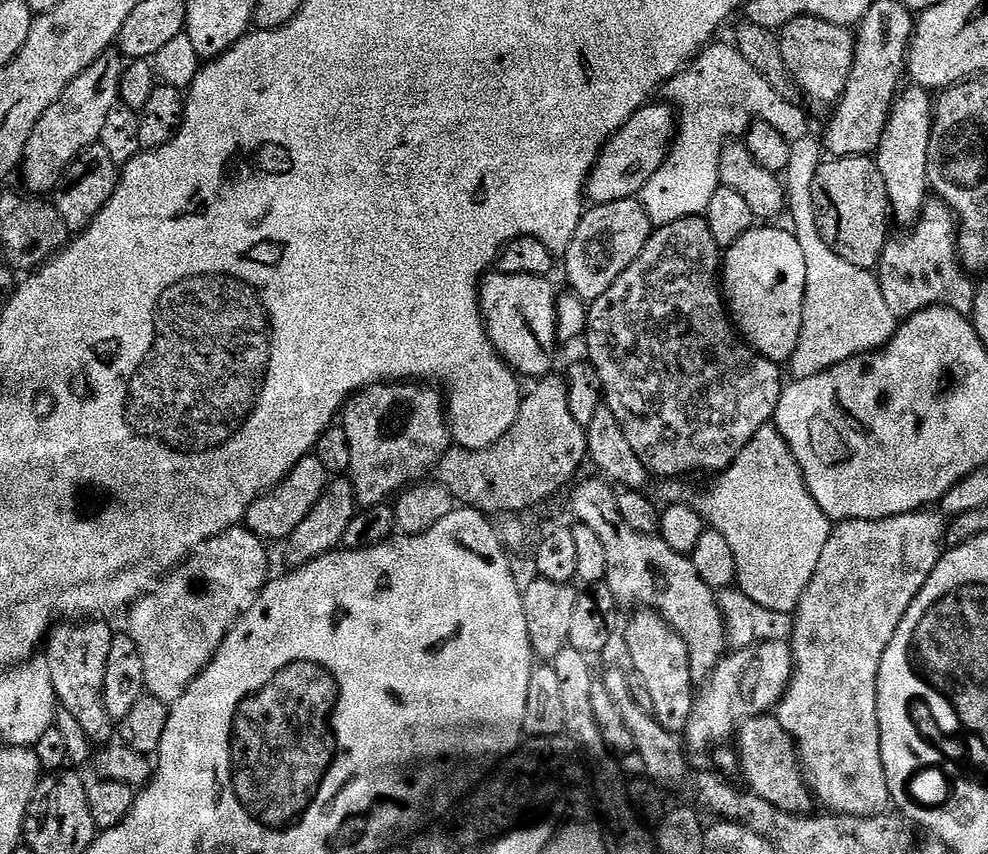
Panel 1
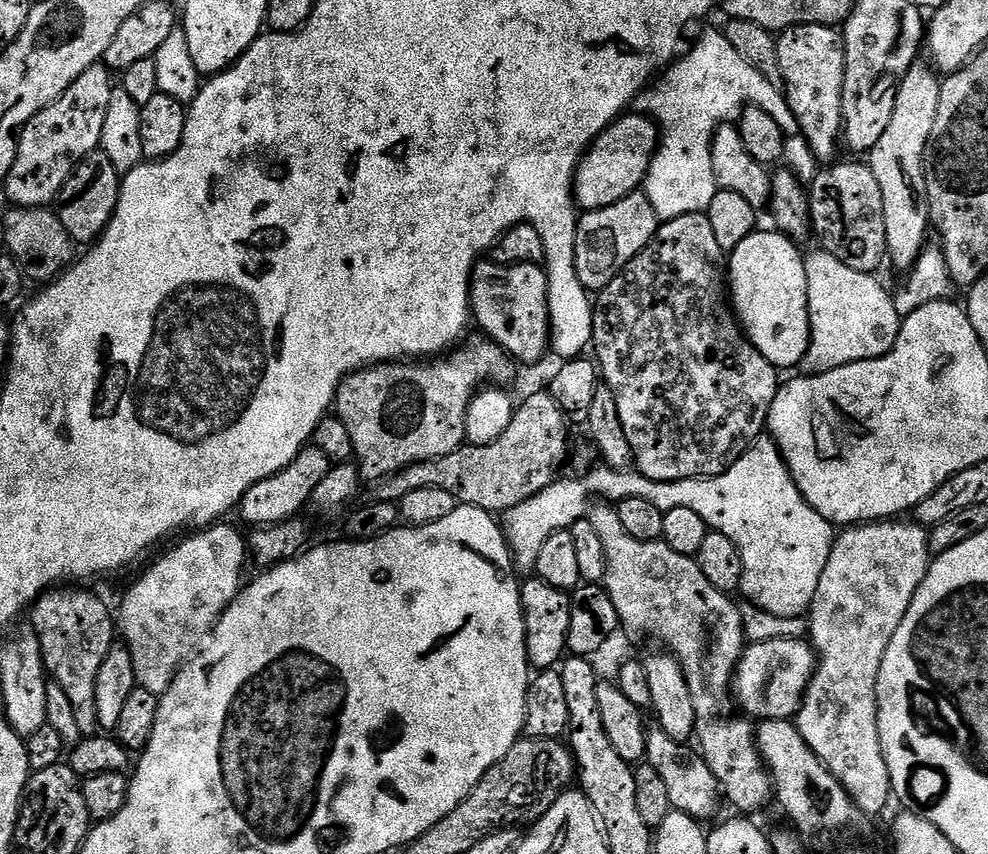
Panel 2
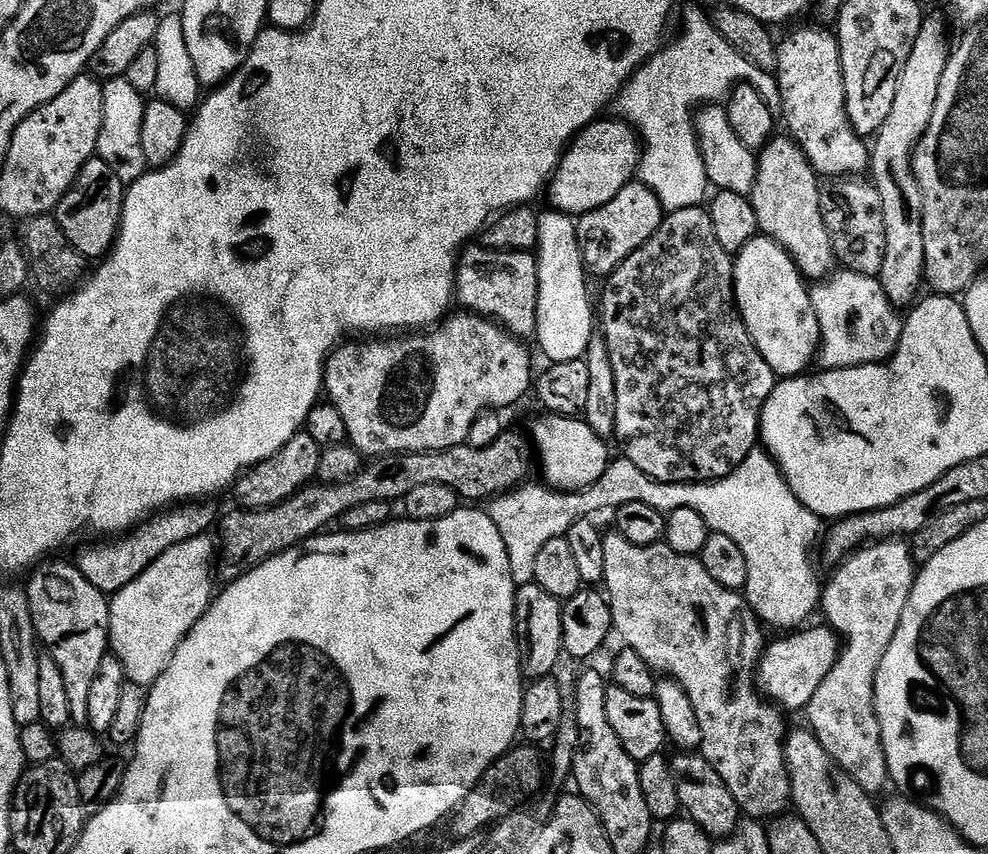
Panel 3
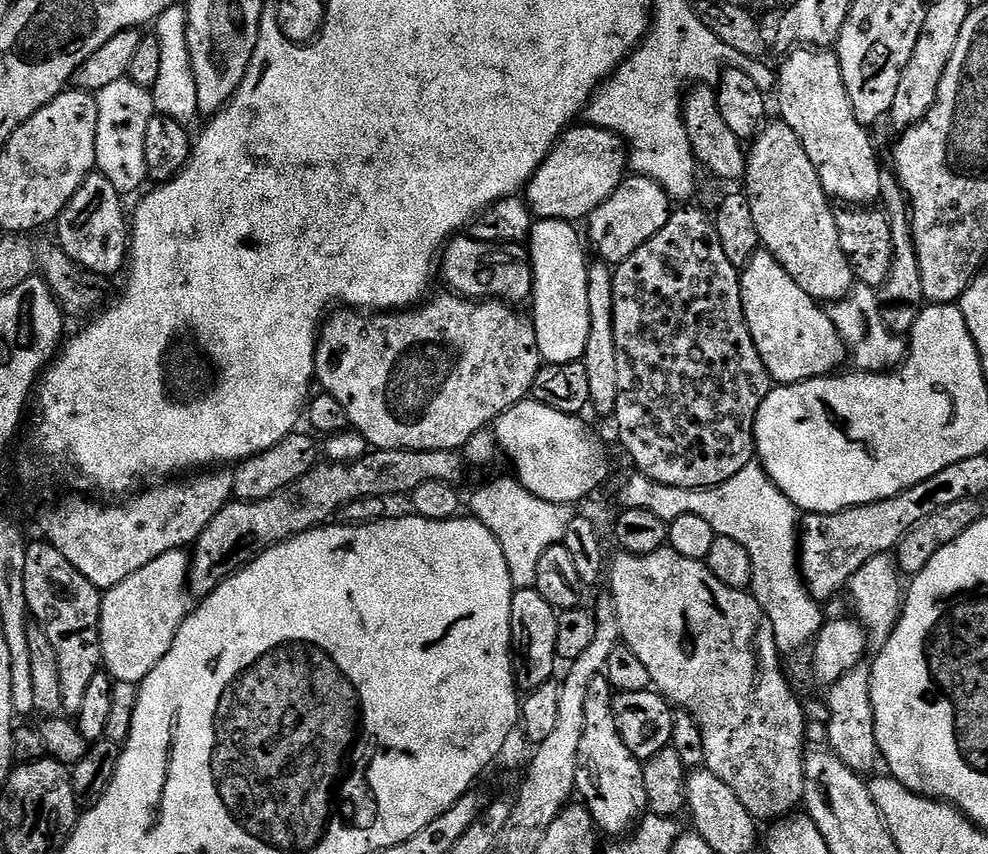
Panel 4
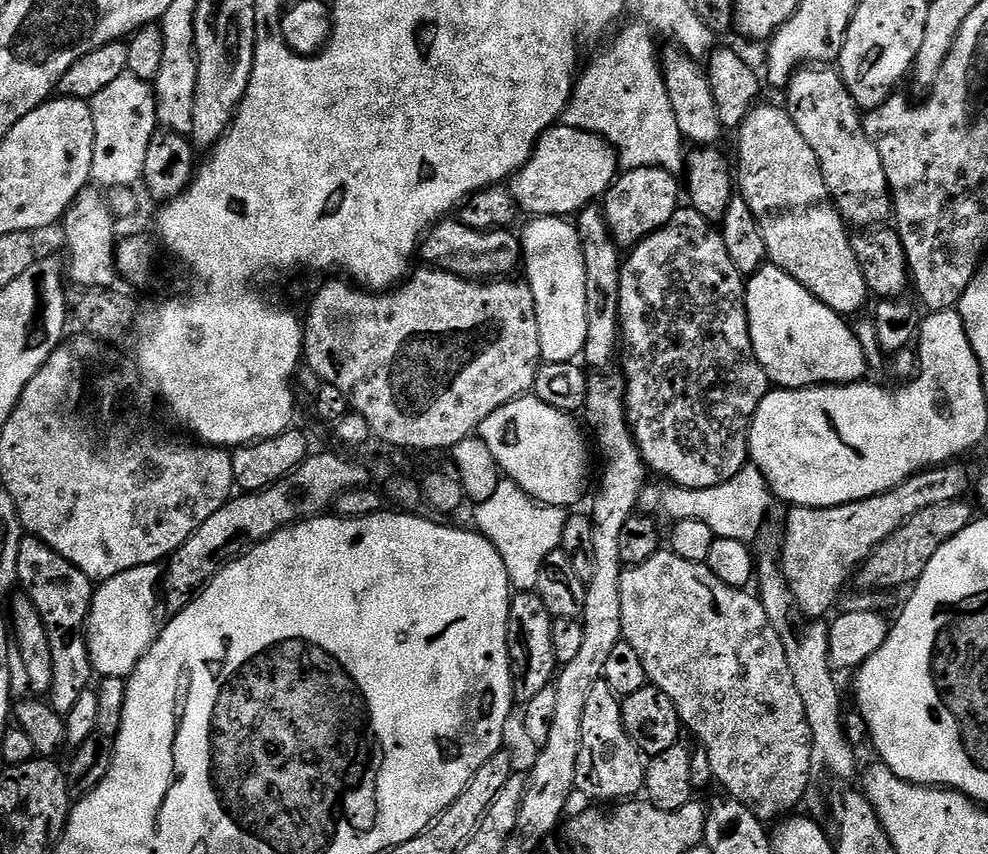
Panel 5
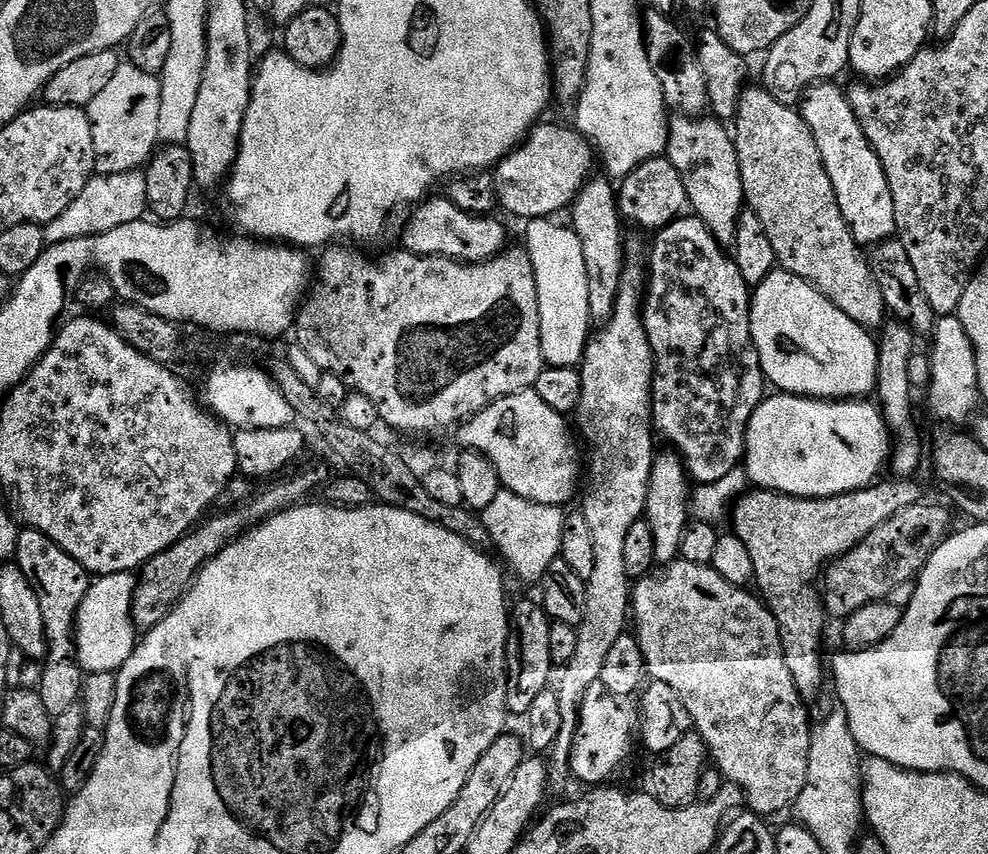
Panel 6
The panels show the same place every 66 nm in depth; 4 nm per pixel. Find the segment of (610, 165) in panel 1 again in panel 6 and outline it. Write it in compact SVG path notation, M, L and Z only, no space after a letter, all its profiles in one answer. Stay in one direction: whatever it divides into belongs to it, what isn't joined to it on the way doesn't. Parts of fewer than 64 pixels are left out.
M537 123L536 127L528 133L522 144L519 144L509 156L504 157L494 169L491 187L494 189L496 199L501 209L505 208L512 216L521 216L524 222L543 220L555 217L555 212L560 212L569 207L576 195L584 189L593 175L592 160L594 164L594 148L590 141L575 127L563 128L560 124Z

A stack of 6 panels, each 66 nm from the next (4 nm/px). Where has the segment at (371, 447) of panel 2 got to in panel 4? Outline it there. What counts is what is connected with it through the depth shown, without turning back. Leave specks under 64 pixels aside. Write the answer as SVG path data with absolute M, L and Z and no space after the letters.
M455 294L447 295L436 297L433 295L427 303L415 310L380 310L369 315L372 316L369 320L364 317L367 315L356 310L336 310L321 323L320 335L316 337L315 379L324 387L321 389L327 395L338 398L338 402L346 410L349 425L355 431L360 432L362 438L366 438L366 442L373 449L381 452L386 450L450 450L455 452L463 449L464 445L470 442L470 438L474 438L474 434L485 431L506 410L510 410L518 402L531 397L534 378L542 367L535 323L527 315L524 317L520 310L509 306L502 300L470 300Z

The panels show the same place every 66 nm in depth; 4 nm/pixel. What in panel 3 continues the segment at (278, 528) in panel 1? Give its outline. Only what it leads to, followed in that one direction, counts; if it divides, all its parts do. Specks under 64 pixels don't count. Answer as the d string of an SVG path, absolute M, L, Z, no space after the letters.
M301 430L278 454L266 458L258 466L248 469L234 485L236 500L241 509L257 512L263 508L277 508L282 502L286 502L294 494L298 494L303 488L309 487L318 477L320 465L320 453L322 449L314 438L310 438L307 430Z

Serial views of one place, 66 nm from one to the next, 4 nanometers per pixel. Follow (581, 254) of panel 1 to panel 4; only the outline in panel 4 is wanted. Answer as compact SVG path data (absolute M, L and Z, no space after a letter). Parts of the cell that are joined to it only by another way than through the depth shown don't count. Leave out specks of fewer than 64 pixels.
M625 175L614 194L610 194L610 198L606 198L606 202L602 202L602 206L598 206L598 210L594 210L586 221L588 236L600 255L597 257L609 266L626 262L630 254L646 246L646 242L650 242L650 238L654 238L654 234L666 226L673 211L674 202L661 184L645 176Z

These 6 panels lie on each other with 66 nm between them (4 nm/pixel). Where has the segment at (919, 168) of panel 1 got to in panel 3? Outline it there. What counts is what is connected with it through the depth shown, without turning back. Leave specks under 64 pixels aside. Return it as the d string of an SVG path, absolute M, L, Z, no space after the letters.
M942 13L925 15L922 26L918 30L918 38L914 38L914 50L910 50L910 58L906 58L906 66L898 78L898 90L894 90L894 107L886 122L882 122L878 135L870 144L870 179L876 185L882 198L882 218L886 222L886 258L882 258L882 270L879 282L886 298L897 310L908 310L921 299L926 281L924 263L926 262L926 242L922 239L924 225L924 195L918 186L918 178L912 165L912 151L926 134L930 126L930 118L934 118L934 106L938 102L938 86L942 86L942 74L948 65L950 47L948 48L948 20Z

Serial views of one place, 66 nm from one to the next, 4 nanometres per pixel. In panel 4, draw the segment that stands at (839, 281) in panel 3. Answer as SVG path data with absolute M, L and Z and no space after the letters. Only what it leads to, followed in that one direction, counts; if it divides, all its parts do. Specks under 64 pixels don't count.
M853 287L848 295L831 305L830 315L840 335L847 355L861 372L890 372L900 367L908 355L908 341L903 335L889 330L882 318L877 289Z

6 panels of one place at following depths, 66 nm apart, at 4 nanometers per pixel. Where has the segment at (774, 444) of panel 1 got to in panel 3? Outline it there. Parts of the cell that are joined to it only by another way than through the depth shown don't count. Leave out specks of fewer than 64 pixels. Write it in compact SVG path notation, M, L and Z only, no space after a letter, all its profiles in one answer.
M767 451L751 452L746 462L742 462L742 466L735 468L726 478L703 484L659 484L654 478L642 474L642 470L634 466L634 462L630 462L627 458L619 459L613 459L609 463L606 474L602 474L602 478L594 482L594 486L581 492L558 492L543 483L528 482L510 492L502 493L487 505L488 517L492 519L494 526L498 526L498 534L502 534L502 542L506 542L506 554L510 558L510 574L516 585L533 583L534 565L538 563L538 550L542 550L542 546L546 546L546 542L554 538L567 536L574 522L595 517L597 515L595 512L600 512L603 508L617 510L624 503L642 502L665 514L683 508L698 510L698 514L706 518L711 531L721 532L726 534L726 538L731 538L746 557L746 586L742 595L752 607L756 617L765 625L773 624L776 628L784 628L780 630L800 630L811 621L808 619L815 612L817 615L822 604L822 576L820 580L815 566L812 565L812 551L815 548L817 551L818 541L822 536L822 528L820 532L822 520L790 490L786 478L780 473L780 468Z

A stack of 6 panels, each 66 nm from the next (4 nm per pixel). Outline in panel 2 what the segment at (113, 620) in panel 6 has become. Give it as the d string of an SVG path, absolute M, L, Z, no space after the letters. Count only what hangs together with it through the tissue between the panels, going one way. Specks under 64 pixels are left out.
M217 522L188 535L183 537L185 540L177 548L170 549L161 560L154 561L133 582L132 589L125 594L120 604L120 612L118 608L118 632L124 635L123 643L134 658L136 683L158 698L170 687L172 679L189 657L212 635L212 629L220 621L223 612L234 603L246 580L244 563L247 565L250 560L245 533L231 528L228 522Z

